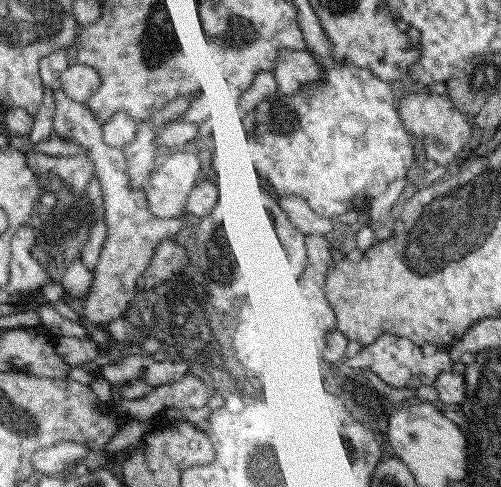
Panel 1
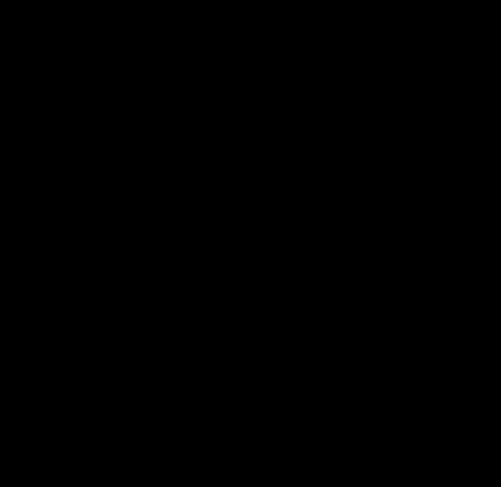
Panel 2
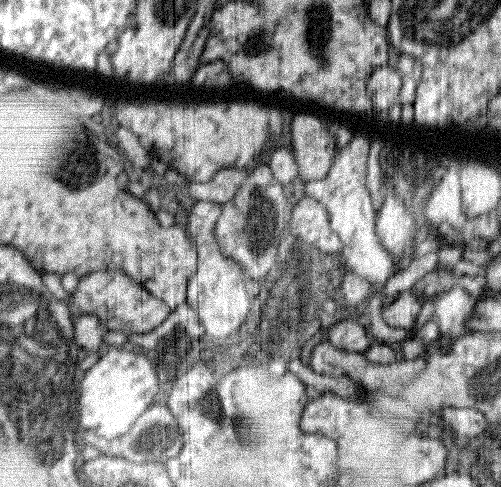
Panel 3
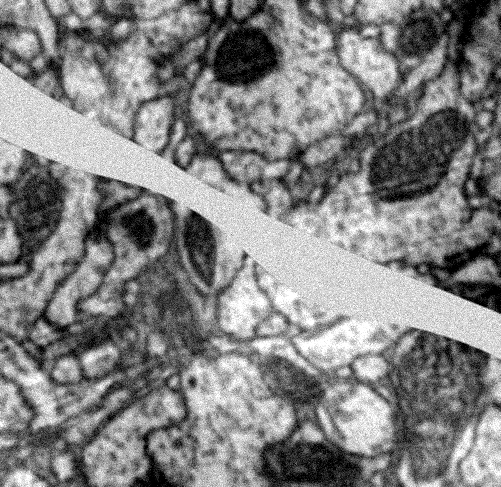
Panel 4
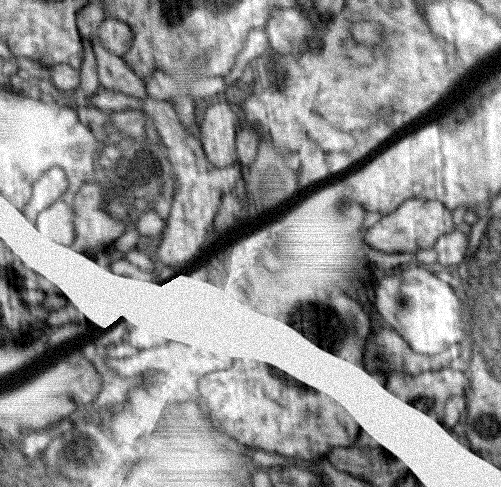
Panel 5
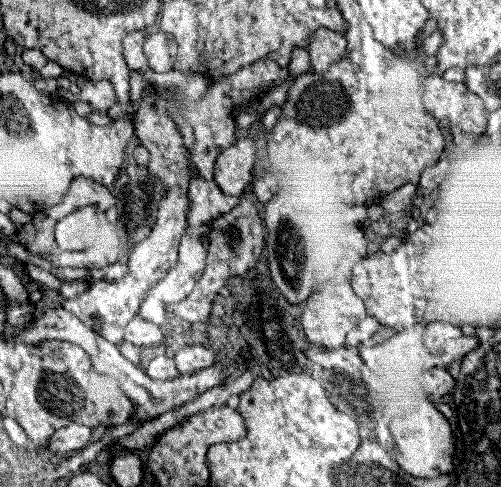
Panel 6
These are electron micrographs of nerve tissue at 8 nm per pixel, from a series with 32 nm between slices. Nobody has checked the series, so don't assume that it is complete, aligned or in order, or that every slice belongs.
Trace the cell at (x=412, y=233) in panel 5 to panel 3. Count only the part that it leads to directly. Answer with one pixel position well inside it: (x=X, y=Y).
(x=119, y=304)

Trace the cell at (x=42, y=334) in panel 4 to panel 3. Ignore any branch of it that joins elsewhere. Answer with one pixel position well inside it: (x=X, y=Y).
(x=401, y=313)

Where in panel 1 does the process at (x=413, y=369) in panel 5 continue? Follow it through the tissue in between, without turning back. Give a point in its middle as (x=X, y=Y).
(x=393, y=483)

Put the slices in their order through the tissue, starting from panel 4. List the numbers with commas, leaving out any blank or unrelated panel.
4, 6, 3, 1, 5

